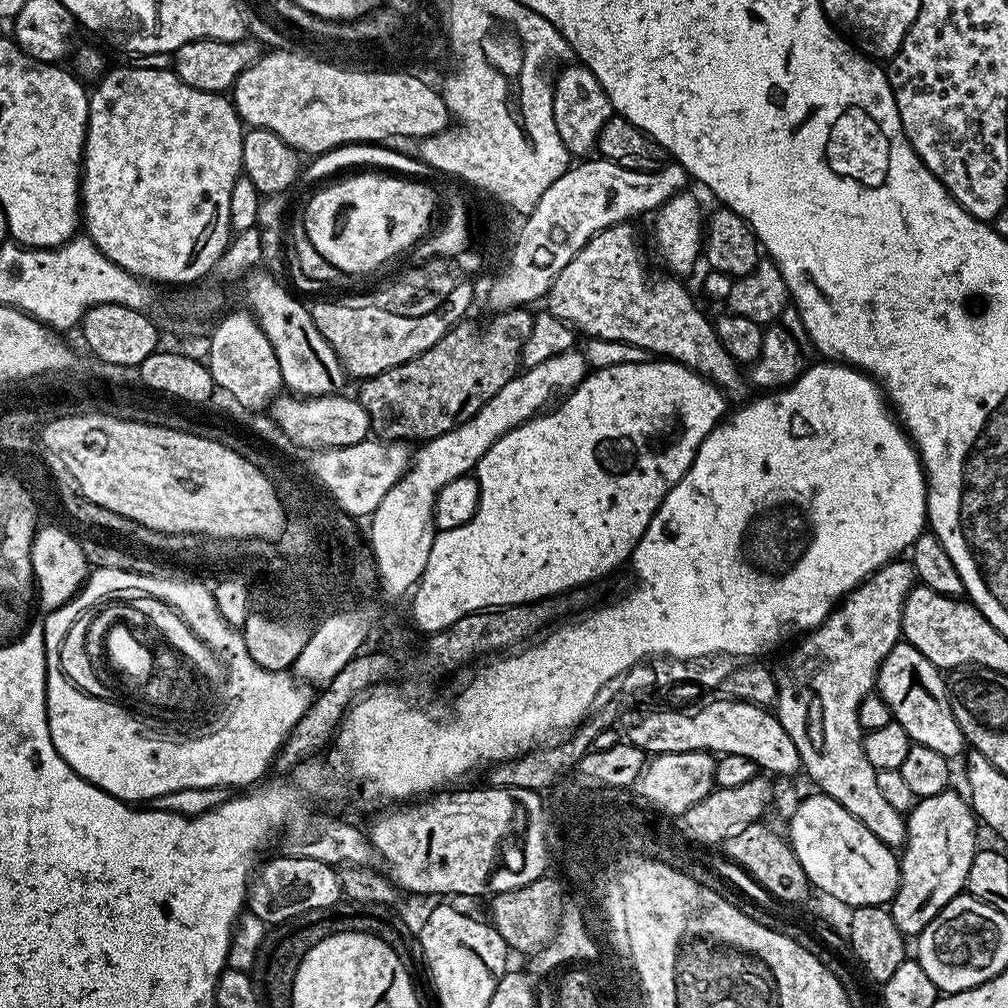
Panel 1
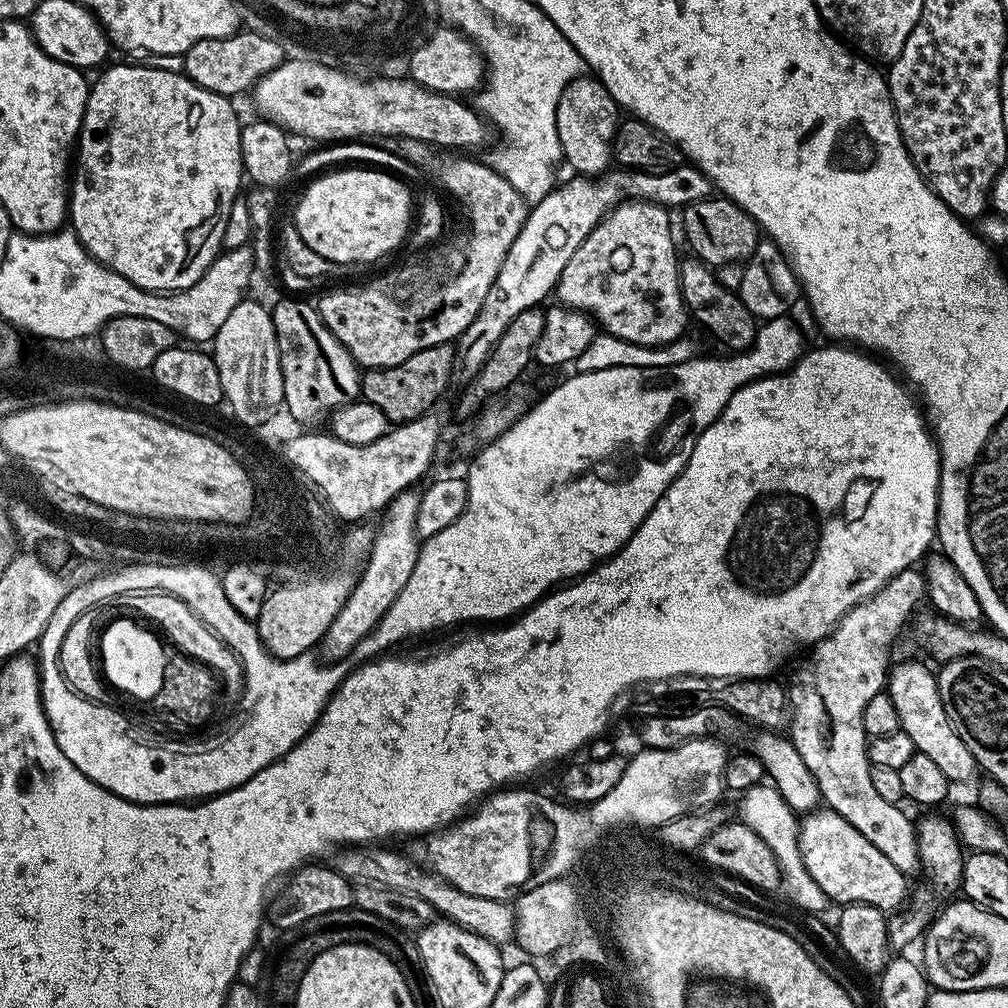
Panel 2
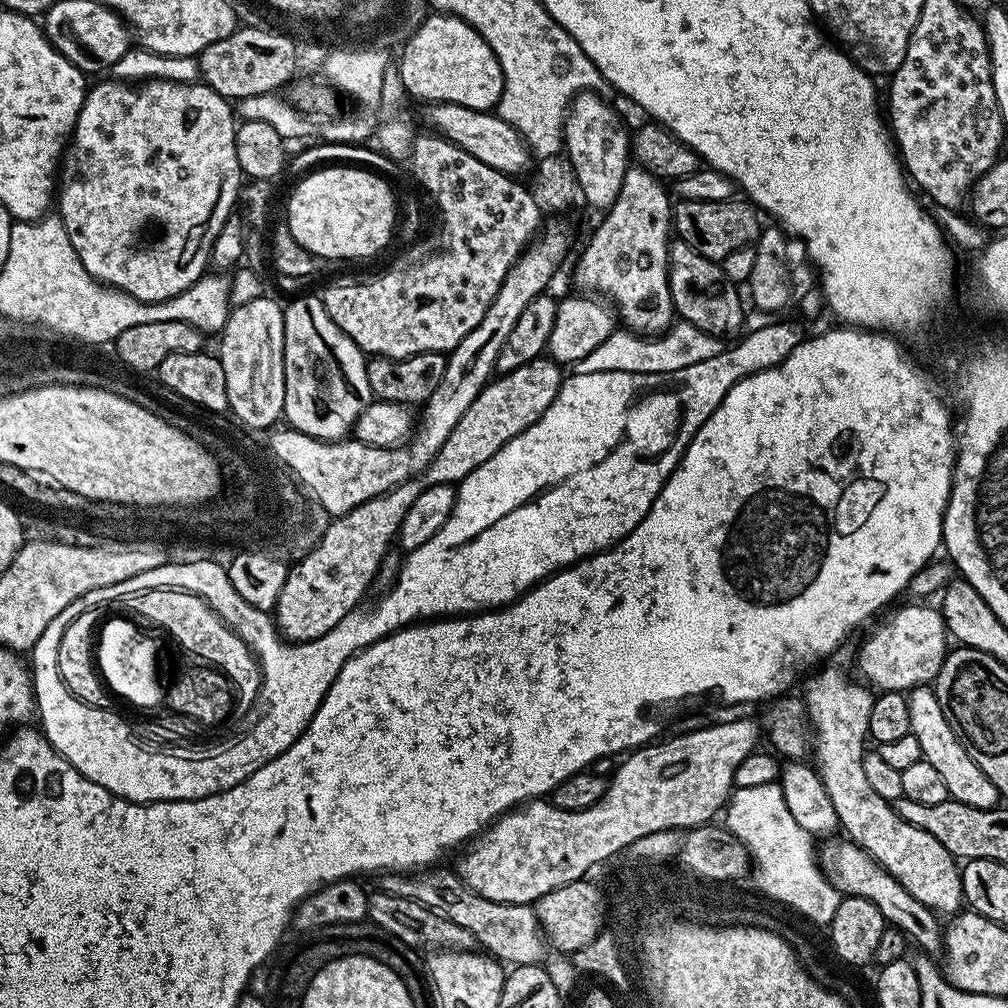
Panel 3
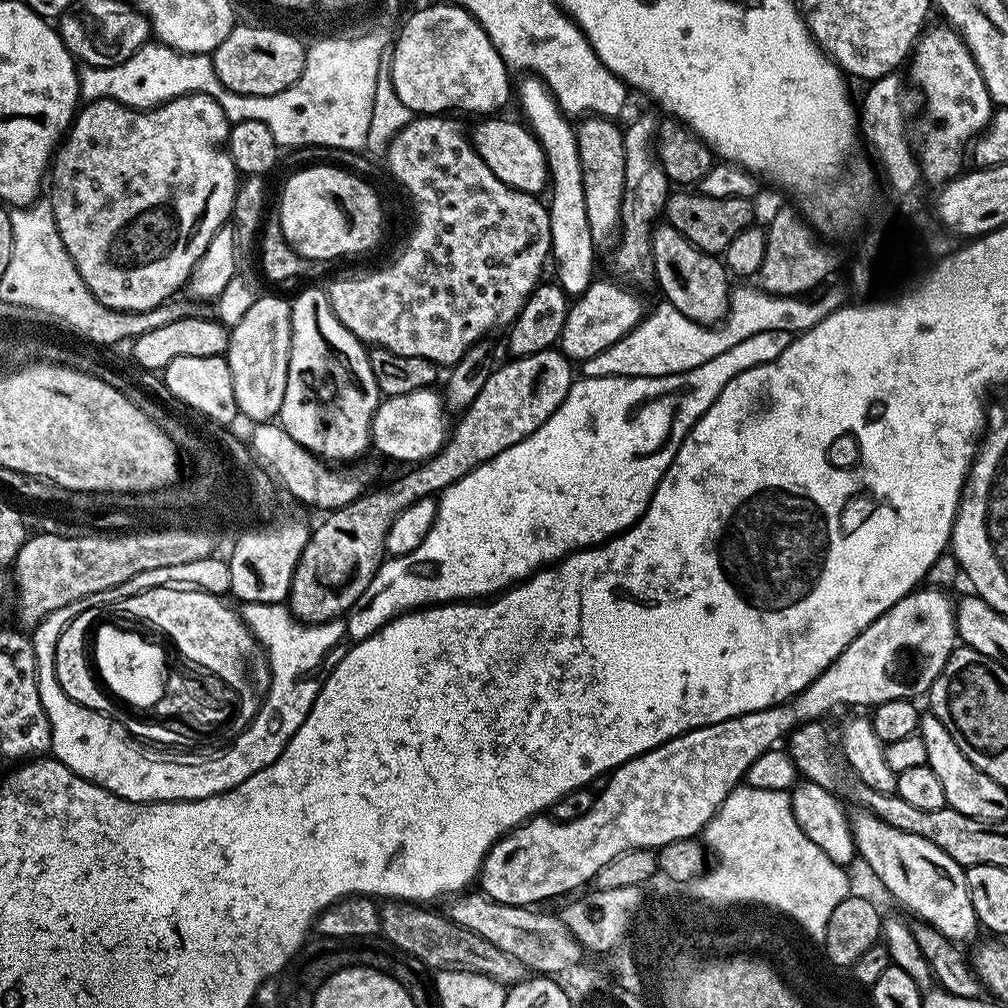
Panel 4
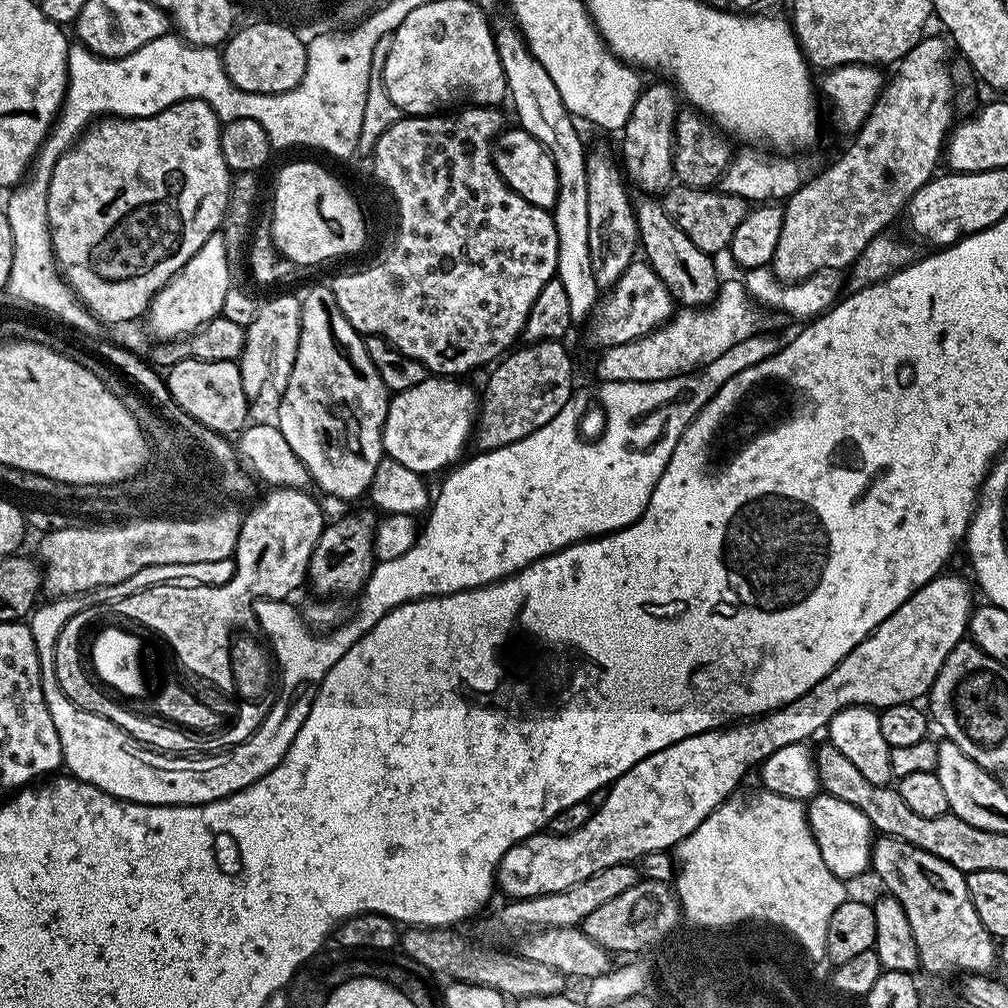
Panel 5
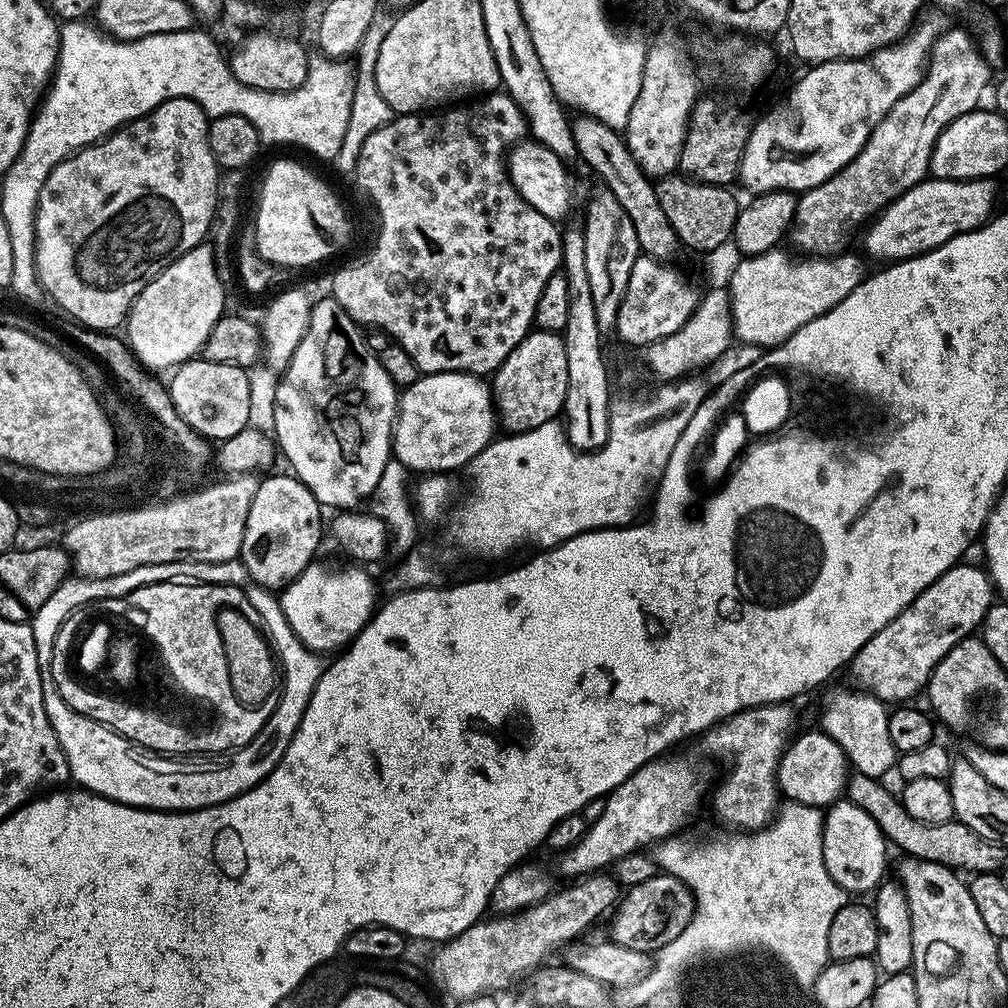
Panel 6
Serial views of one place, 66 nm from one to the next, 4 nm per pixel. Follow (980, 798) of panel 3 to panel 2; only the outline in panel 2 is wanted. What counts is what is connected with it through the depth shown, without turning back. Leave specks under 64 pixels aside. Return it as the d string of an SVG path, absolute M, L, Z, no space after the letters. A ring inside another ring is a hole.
M900 664L897 668L895 665L886 681L886 691L898 710L901 729L910 734L910 742L914 742L917 752L933 759L949 782L972 780L978 773L976 759L970 754L966 742L962 742L962 738L958 738L952 729L946 706L942 706L936 677L937 673L931 672L924 664Z

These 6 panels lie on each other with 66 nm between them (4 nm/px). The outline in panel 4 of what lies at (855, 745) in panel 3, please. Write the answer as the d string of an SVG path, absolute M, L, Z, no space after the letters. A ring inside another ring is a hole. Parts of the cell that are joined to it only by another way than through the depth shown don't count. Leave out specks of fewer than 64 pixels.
M867 810L852 812L852 837L859 859L880 879L880 884L904 907L916 915L917 921L929 924L953 942L968 940L978 932L970 890L966 886L964 865L954 862L946 850L938 850L934 842L906 834Z

